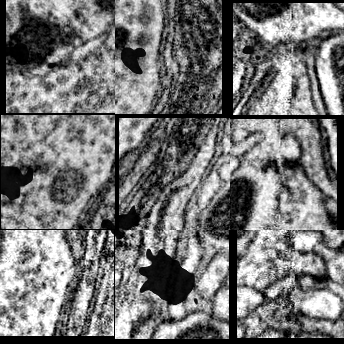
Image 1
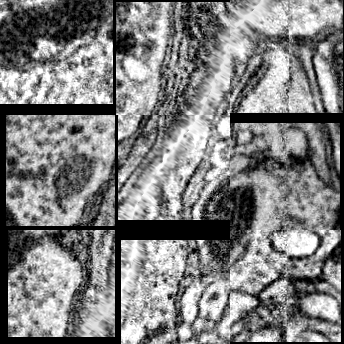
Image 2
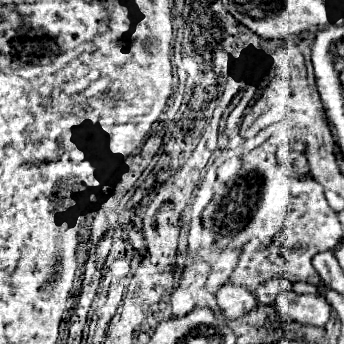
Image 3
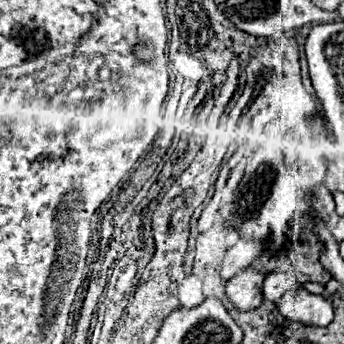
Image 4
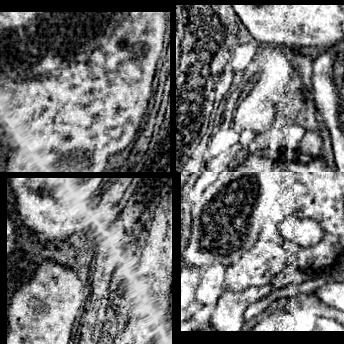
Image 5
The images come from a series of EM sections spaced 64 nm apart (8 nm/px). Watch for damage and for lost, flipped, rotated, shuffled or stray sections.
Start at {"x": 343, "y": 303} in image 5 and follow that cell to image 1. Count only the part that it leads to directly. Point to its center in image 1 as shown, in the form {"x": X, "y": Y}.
{"x": 326, "y": 305}

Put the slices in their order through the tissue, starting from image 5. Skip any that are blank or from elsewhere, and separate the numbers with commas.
5, 2, 1, 3, 4

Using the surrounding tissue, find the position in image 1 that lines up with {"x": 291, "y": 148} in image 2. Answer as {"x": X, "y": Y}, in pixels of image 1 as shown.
{"x": 285, "y": 148}

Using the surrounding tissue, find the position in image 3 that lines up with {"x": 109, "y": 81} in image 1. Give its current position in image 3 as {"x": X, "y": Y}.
{"x": 103, "y": 83}

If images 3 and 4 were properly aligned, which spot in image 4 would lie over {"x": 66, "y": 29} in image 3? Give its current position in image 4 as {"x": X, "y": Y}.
{"x": 59, "y": 28}

